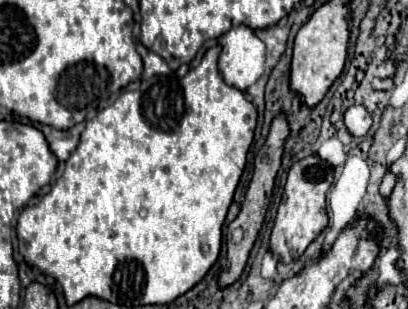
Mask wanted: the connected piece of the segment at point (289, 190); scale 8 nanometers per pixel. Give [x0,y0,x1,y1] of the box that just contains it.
[270,154,334,262]

